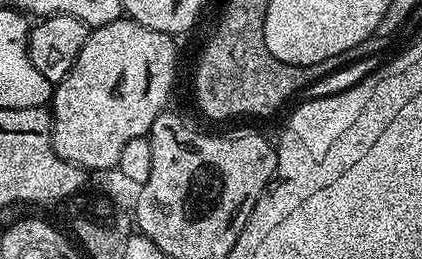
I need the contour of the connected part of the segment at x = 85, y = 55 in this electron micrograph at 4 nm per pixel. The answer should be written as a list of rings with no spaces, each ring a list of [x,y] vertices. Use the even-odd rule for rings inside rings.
[[[120,18],[109,22],[108,24],[100,24],[92,27],[87,34],[85,46],[81,46],[81,54],[77,54],[77,62],[73,62],[73,70],[69,70],[67,77],[61,83],[54,85],[51,99],[49,101],[49,111],[51,114],[51,141],[53,142],[53,150],[61,158],[65,158],[65,162],[76,164],[79,168],[90,170],[92,173],[103,172],[106,168],[114,169],[118,165],[121,158],[121,150],[128,144],[133,142],[133,138],[141,138],[150,133],[153,122],[168,107],[167,99],[171,96],[171,83],[175,80],[175,44],[170,35],[157,30],[149,30],[145,26],[141,26],[130,18]]]

